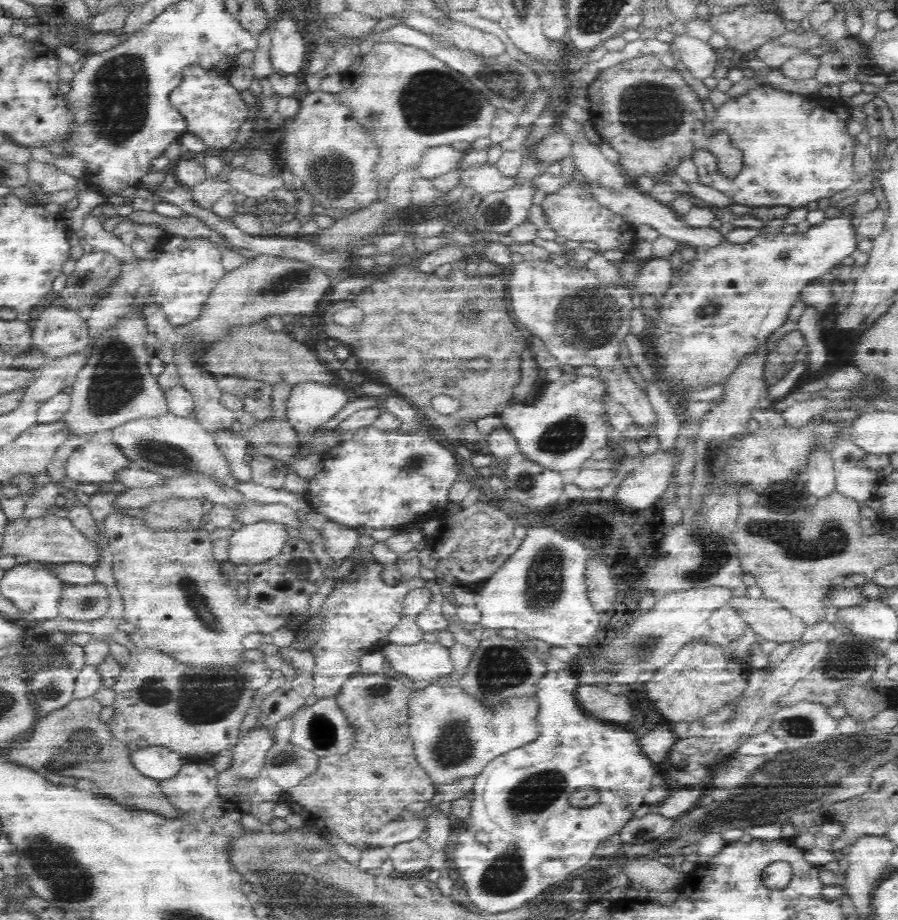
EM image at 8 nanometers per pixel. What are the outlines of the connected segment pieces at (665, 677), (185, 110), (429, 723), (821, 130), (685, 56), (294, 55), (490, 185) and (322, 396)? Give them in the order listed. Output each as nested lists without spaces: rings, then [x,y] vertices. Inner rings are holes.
[[[692,640],[679,650],[673,659],[654,674],[646,684],[650,701],[668,722],[692,722],[720,708],[727,700],[745,692],[746,670],[738,664],[726,664],[720,648],[710,648]]]
[[[199,67],[184,69],[182,83],[170,92],[169,102],[183,115],[190,134],[202,136],[208,148],[235,148],[240,126],[249,118],[249,110],[227,76],[208,74]]]
[[[438,681],[420,690],[411,690],[407,698],[407,723],[409,737],[413,742],[417,761],[427,772],[434,786],[454,784],[462,778],[476,778],[484,767],[497,756],[520,748],[523,744],[533,741],[539,733],[537,716],[540,712],[540,701],[536,693],[509,696],[495,703],[484,702],[476,698],[460,685],[438,684]]]
[[[767,85],[752,90],[728,102],[717,110],[716,117],[705,124],[705,136],[708,140],[712,136],[725,133],[736,147],[744,153],[744,166],[736,180],[726,180],[718,176],[714,157],[709,151],[702,150],[692,156],[698,180],[703,186],[714,188],[730,198],[734,204],[744,206],[789,206],[790,208],[806,207],[810,202],[830,199],[850,186],[854,186],[861,179],[861,175],[854,170],[854,154],[856,154],[857,139],[848,132],[847,119],[851,116],[851,109],[844,100],[832,99],[825,96],[798,96],[776,90]]]
[[[676,34],[674,45],[680,51],[680,61],[686,65],[687,76],[692,74],[692,79],[702,83],[713,77],[718,60],[715,50],[707,43],[686,34]]]
[[[280,12],[268,32],[272,75],[302,76],[308,64],[309,47],[298,34],[289,12]]]
[[[486,165],[478,168],[470,168],[468,170],[461,170],[460,182],[472,187],[476,194],[481,197],[486,197],[488,194],[496,192],[503,192],[514,189],[519,186],[518,179],[504,178],[496,165]]]
[[[302,381],[291,387],[286,418],[302,437],[308,438],[348,402],[346,394],[330,384],[326,381]]]

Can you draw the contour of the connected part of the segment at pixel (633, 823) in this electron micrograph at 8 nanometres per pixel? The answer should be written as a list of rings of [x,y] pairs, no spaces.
[[[656,815],[628,821],[620,830],[622,843],[644,844],[662,836],[674,820]]]

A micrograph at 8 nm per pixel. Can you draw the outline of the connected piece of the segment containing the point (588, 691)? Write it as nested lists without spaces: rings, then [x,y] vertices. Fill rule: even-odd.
[[[581,685],[577,697],[582,708],[599,719],[628,722],[634,714],[632,700],[628,696],[602,690],[597,685]]]

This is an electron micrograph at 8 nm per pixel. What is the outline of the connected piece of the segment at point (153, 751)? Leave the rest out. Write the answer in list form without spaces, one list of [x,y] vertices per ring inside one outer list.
[[[151,745],[133,752],[132,756],[134,765],[144,776],[161,783],[176,778],[185,763],[180,754]]]

